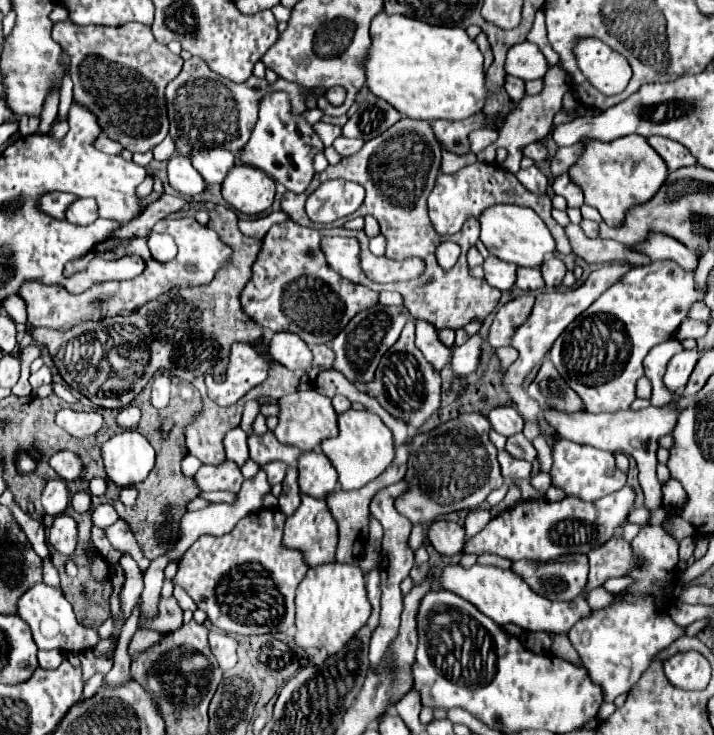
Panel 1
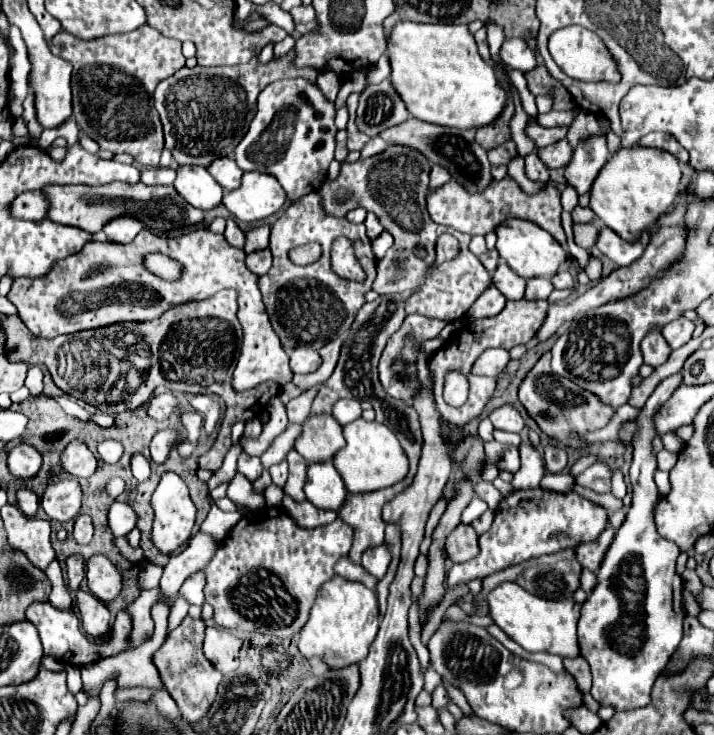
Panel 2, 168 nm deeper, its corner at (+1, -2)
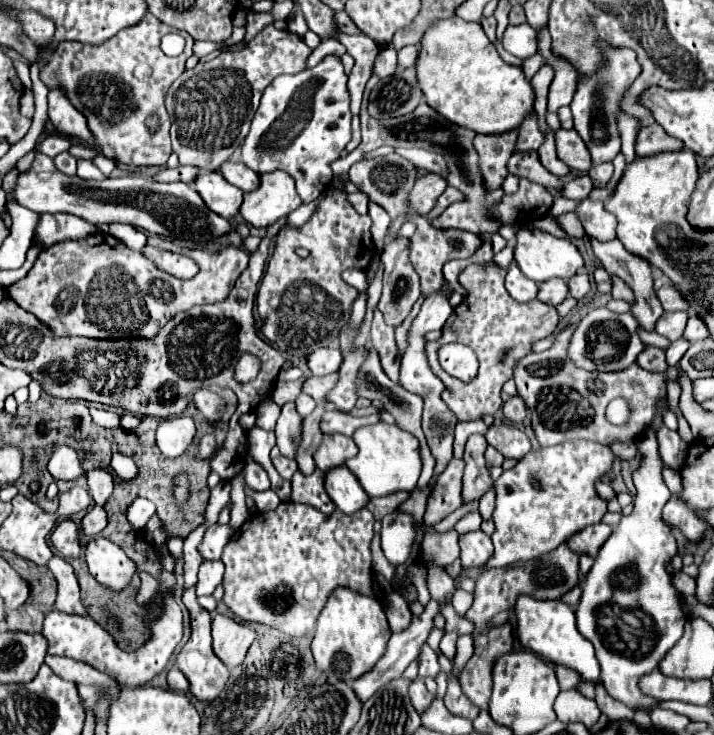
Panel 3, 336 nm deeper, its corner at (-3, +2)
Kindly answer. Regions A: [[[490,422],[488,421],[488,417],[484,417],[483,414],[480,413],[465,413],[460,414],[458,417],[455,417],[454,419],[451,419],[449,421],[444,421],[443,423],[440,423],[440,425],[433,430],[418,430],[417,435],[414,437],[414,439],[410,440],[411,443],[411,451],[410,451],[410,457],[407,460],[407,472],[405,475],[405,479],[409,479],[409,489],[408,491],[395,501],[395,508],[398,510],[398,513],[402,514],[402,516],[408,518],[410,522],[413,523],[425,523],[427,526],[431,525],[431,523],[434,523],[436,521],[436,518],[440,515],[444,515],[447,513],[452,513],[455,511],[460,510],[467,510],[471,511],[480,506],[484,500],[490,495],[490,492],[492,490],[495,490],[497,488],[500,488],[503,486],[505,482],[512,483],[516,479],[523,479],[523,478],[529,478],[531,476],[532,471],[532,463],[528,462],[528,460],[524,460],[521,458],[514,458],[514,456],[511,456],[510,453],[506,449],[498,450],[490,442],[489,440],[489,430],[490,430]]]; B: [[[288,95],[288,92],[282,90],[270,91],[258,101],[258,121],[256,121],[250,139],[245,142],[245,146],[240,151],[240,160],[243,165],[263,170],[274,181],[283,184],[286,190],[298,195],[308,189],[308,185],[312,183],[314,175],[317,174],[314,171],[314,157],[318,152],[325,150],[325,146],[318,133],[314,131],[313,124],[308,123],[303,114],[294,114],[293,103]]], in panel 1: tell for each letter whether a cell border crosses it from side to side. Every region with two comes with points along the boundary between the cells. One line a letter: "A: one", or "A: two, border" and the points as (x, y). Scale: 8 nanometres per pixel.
A: two, border (498, 450), (496, 459), (500, 467), (500, 473), (506, 481)
B: one

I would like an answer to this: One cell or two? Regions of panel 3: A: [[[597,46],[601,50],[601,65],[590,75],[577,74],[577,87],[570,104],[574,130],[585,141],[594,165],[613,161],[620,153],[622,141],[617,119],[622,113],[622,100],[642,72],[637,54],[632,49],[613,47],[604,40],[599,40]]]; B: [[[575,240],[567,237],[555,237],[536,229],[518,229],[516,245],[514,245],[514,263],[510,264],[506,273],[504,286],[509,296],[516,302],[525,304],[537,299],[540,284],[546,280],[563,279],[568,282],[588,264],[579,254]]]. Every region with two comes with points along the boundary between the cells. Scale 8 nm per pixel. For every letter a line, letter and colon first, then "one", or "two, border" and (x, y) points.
A: one
B: two, border (515, 262), (515, 265), (527, 277), (539, 285)

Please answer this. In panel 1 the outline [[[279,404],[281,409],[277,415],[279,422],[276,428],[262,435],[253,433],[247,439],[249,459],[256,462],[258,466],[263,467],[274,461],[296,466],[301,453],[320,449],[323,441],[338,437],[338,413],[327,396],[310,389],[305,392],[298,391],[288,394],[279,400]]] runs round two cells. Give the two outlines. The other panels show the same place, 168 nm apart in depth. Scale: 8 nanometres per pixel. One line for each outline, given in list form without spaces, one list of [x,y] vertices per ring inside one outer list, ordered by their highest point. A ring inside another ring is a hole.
[[[310,389],[288,394],[279,400],[279,404],[279,422],[273,430],[273,435],[281,444],[295,447],[301,453],[309,453],[320,449],[321,443],[326,439],[338,437],[338,413],[327,396]]]
[[[268,431],[262,435],[255,433],[249,435],[247,449],[249,459],[261,467],[274,461],[284,462],[288,466],[296,466],[301,455],[300,450],[295,449],[295,447],[281,444],[274,437],[273,431]]]

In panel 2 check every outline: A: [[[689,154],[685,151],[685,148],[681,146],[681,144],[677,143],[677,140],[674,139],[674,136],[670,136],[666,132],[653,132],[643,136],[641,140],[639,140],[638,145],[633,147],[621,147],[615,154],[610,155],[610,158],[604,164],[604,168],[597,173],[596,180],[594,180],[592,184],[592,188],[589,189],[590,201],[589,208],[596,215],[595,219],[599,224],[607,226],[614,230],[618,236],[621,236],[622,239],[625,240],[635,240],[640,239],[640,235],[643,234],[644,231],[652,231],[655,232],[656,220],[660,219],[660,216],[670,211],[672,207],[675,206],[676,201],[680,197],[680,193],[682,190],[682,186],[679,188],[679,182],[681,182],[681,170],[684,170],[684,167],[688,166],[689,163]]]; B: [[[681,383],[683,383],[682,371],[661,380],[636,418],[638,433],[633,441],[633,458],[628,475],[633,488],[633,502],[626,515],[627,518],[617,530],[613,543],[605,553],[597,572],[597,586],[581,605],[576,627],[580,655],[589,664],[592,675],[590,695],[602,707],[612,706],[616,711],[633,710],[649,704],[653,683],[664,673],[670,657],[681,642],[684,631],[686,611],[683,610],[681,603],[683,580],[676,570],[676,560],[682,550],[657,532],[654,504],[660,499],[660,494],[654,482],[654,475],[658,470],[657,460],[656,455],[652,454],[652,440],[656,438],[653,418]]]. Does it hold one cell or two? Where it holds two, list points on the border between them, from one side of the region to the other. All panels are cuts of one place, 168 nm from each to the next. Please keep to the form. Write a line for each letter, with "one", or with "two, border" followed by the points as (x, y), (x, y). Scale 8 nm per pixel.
A: two, border (638, 145), (664, 149), (684, 166)
B: one

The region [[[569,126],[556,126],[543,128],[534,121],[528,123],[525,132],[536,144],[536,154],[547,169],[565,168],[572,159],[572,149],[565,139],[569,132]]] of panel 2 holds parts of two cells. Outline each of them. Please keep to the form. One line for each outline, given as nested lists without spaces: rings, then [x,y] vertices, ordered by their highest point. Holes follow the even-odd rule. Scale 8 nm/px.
[[[534,121],[534,123],[527,124],[525,132],[535,141],[536,148],[541,148],[565,139],[569,128],[569,126],[543,128],[537,121]]]
[[[566,139],[558,140],[557,143],[541,148],[536,148],[536,154],[547,169],[565,168],[572,159],[572,149]]]

